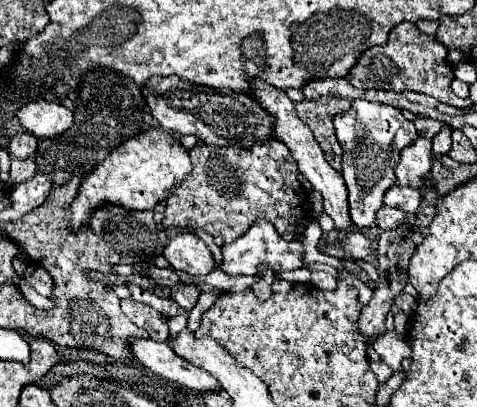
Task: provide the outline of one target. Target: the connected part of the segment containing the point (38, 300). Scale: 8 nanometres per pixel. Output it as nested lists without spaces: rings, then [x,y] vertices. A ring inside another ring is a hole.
[[[21,280],[19,285],[25,298],[36,308],[50,310],[56,306],[50,298],[38,294],[25,280]]]

